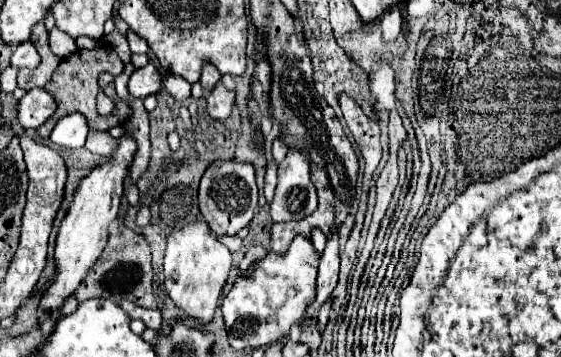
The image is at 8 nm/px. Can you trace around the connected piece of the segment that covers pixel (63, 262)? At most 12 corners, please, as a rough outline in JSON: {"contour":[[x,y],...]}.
{"contour":[[137,151],[115,157],[75,193],[55,245],[57,279],[37,313],[51,335],[61,305],[85,279],[117,219]]}

